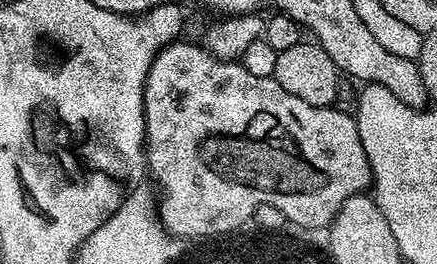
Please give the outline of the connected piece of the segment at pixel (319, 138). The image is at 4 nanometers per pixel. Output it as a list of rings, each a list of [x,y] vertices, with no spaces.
[[[174,41],[167,47],[163,47],[153,58],[153,64],[149,66],[147,81],[145,82],[145,158],[147,171],[157,182],[161,190],[159,195],[159,218],[161,224],[171,235],[174,231],[182,231],[185,234],[200,234],[206,231],[214,231],[218,237],[225,237],[228,231],[236,229],[240,223],[248,224],[257,207],[266,203],[274,207],[284,218],[294,225],[321,224],[325,219],[333,215],[338,203],[345,195],[353,194],[353,191],[369,191],[373,182],[371,165],[367,161],[367,153],[363,149],[363,141],[359,141],[359,129],[357,120],[352,114],[345,111],[337,111],[336,106],[316,107],[307,105],[307,101],[299,101],[299,97],[291,97],[283,85],[279,85],[273,79],[267,77],[254,77],[247,73],[247,69],[241,67],[237,61],[222,61],[216,55],[210,55],[208,50],[196,47],[193,43],[181,43]]]

